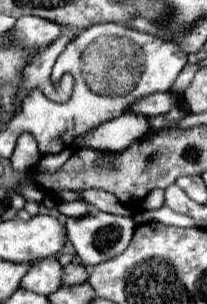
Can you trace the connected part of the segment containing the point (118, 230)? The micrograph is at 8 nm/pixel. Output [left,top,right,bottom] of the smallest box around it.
[67,210,135,266]

